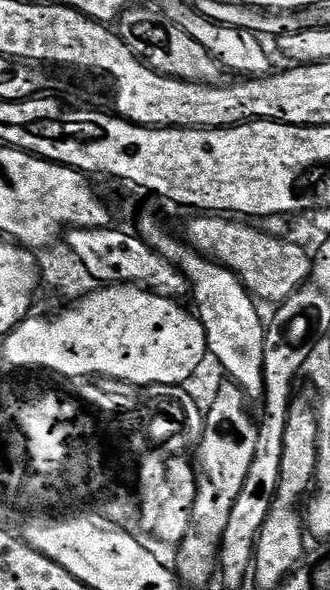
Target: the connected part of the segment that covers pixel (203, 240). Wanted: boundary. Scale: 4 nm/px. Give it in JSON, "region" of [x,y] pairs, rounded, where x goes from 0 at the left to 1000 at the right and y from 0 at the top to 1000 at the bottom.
{"region":[[[603,363],[588,369],[594,373],[570,376],[567,395],[561,395],[579,419],[648,441],[652,446],[679,447],[697,461],[718,464],[718,471],[739,481],[748,493],[788,510],[833,508],[830,512],[855,512],[873,508],[903,488],[915,488],[930,480],[942,466],[945,436],[930,431],[924,422],[894,415],[873,403],[861,403],[855,398],[852,402],[818,400],[815,395],[770,386],[761,381],[770,378],[739,376],[724,369],[691,369],[676,363]]]}

